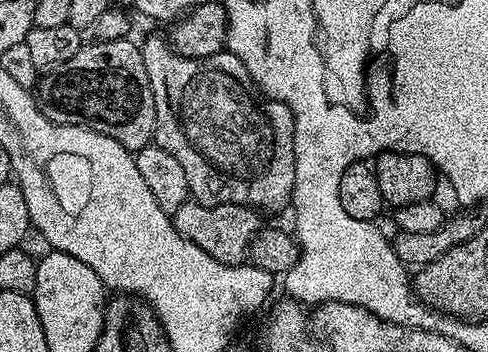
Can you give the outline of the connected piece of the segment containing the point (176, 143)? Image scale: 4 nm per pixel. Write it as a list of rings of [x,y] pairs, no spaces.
[[[151,36],[141,44],[145,74],[149,74],[155,103],[154,143],[181,162],[190,199],[205,206],[240,204],[263,214],[286,209],[295,189],[295,116],[280,100],[260,98],[261,93],[251,81],[249,70],[245,70],[241,58],[231,52],[224,50],[209,58],[185,58],[177,54],[164,37],[163,40]]]

